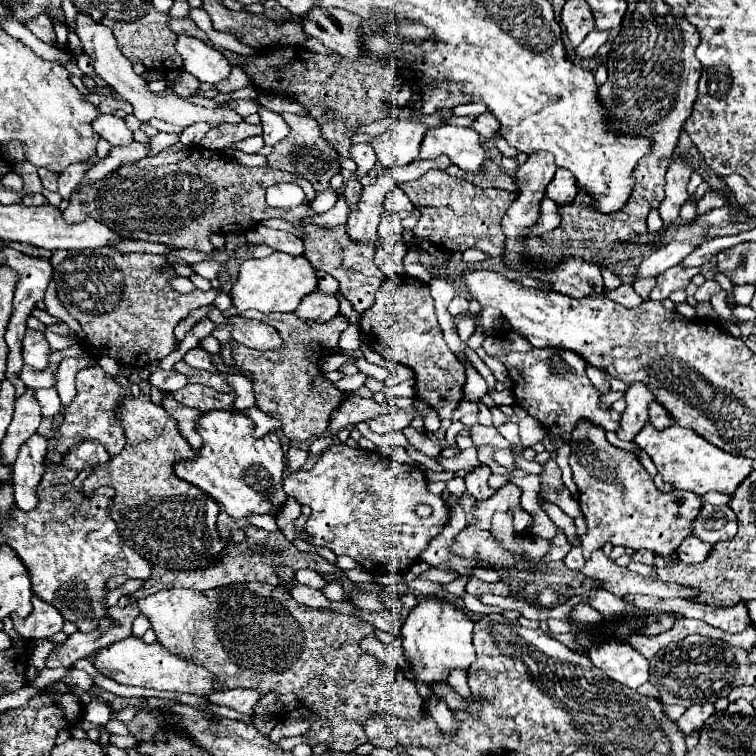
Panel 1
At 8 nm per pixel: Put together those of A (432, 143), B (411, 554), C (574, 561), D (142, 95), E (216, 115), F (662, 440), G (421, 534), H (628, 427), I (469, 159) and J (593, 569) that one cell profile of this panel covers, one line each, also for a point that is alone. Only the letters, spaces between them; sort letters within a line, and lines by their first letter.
A I
B G
C
D E
F
H
J

